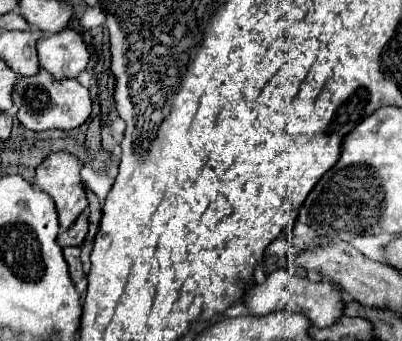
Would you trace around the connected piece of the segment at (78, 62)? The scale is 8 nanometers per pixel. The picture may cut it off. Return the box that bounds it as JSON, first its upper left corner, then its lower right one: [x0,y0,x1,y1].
[37,29,91,81]

